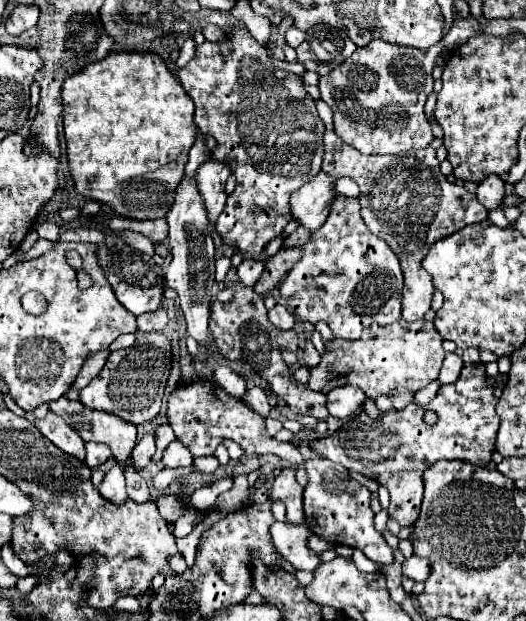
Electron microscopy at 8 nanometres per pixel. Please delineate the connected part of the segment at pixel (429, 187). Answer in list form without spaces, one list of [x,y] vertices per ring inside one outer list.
[[[315,100],[315,106],[319,118],[325,124],[323,170],[335,178],[339,172],[341,176],[349,176],[359,184],[361,214],[367,228],[389,244],[403,268],[405,286],[401,314],[407,322],[421,320],[431,308],[431,296],[435,292],[435,288],[431,286],[431,276],[421,268],[421,260],[439,238],[455,234],[463,226],[483,222],[487,218],[487,208],[479,204],[473,192],[449,182],[447,176],[441,174],[439,160],[431,146],[409,154],[365,156],[337,138],[337,134],[333,132],[331,108],[323,100]]]

